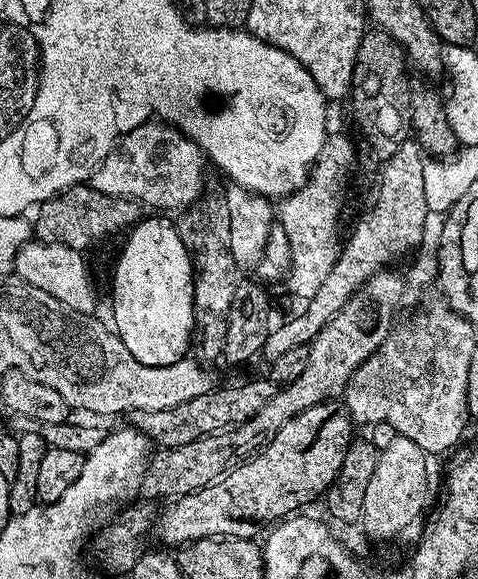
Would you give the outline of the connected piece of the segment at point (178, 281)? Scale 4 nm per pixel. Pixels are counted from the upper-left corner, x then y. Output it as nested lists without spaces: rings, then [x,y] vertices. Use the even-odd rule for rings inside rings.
[[[158,213],[151,215],[154,215],[151,219],[143,217],[129,228],[128,234],[125,236],[125,238],[127,237],[126,244],[123,245],[122,252],[118,255],[118,264],[114,267],[114,323],[112,322],[112,327],[124,341],[128,353],[132,353],[132,357],[136,357],[136,361],[140,361],[144,365],[159,367],[160,365],[172,365],[176,361],[180,361],[191,350],[194,334],[194,268],[184,241],[180,241],[178,236],[175,220],[173,218],[171,220],[166,219],[170,217],[163,217]]]

